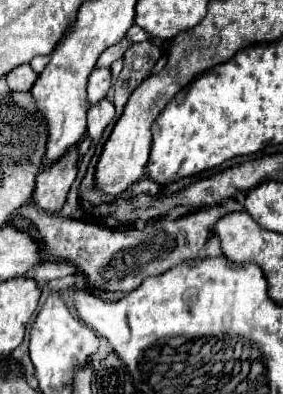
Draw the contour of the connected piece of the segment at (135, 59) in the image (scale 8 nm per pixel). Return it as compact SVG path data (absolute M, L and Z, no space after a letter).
M140 42L140 44L132 44L126 54L124 54L124 68L118 76L118 80L114 82L114 106L116 106L116 118L120 118L128 96L132 94L132 90L150 74L152 66L156 64L156 60L162 56L162 50L152 44L152 42Z

